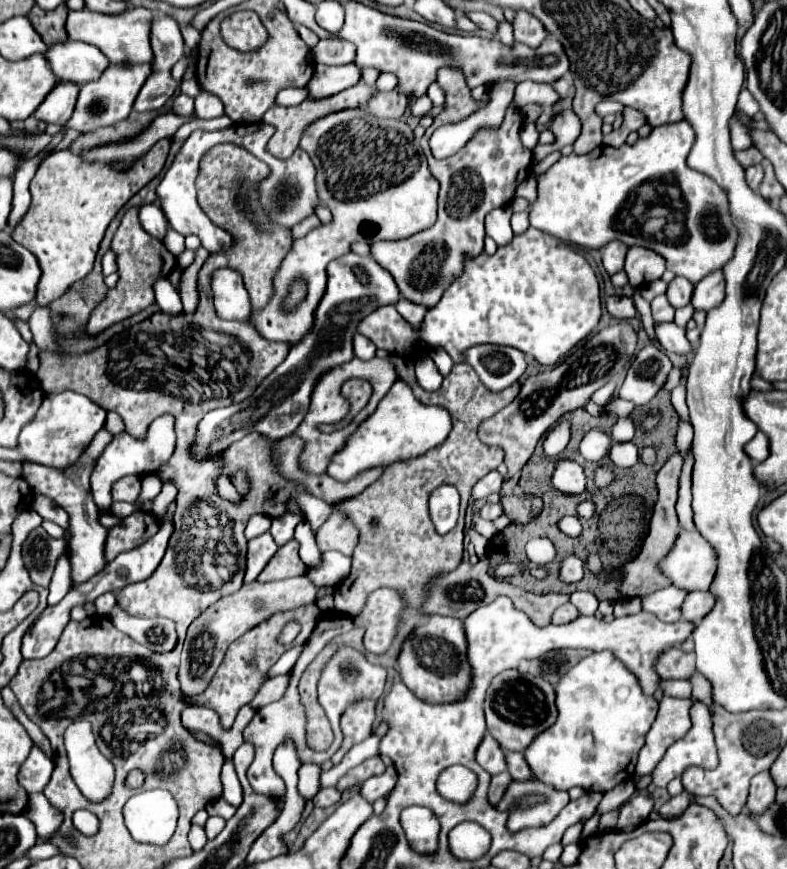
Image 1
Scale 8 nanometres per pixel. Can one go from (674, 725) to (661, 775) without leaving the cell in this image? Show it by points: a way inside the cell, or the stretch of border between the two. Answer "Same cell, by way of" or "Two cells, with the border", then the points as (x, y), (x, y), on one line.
Two cells, with the border (650, 775), (662, 760), (668, 748), (674, 742), (683, 738), (688, 733), (688, 730), (690, 730), (691, 718), (689, 711), (693, 701)

